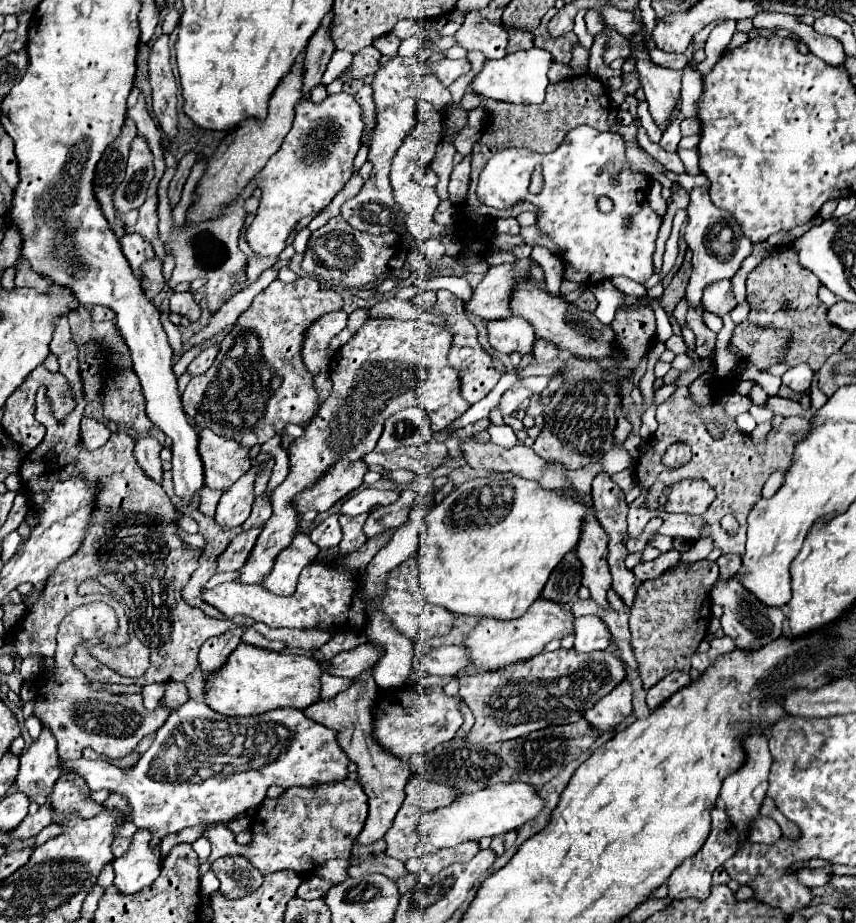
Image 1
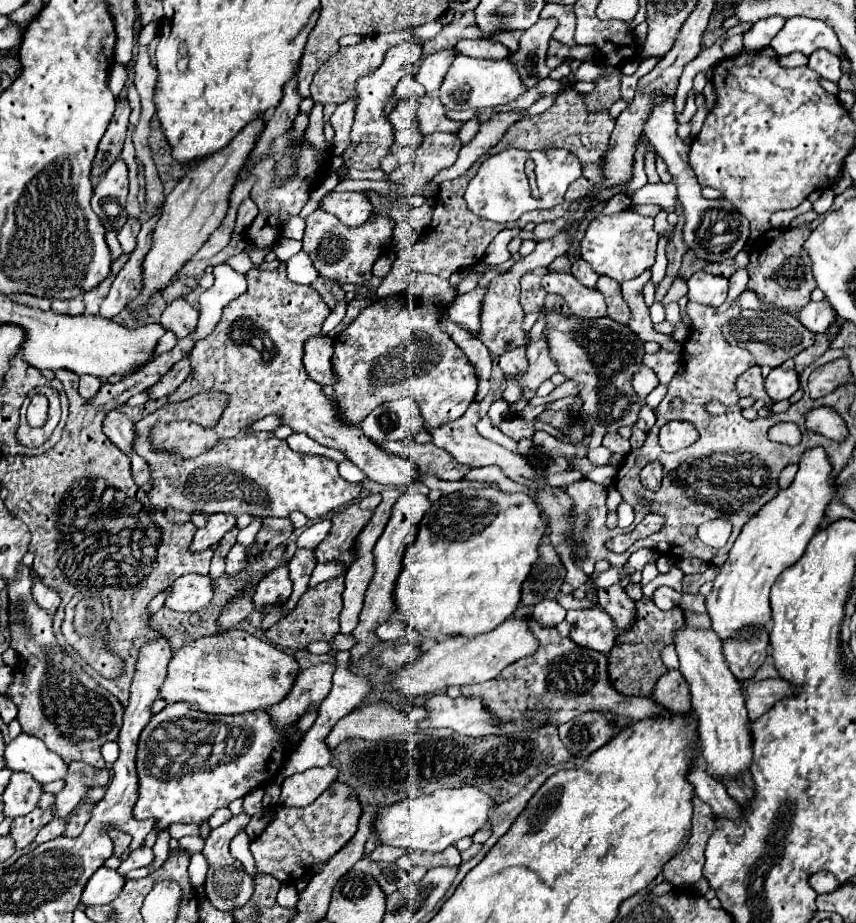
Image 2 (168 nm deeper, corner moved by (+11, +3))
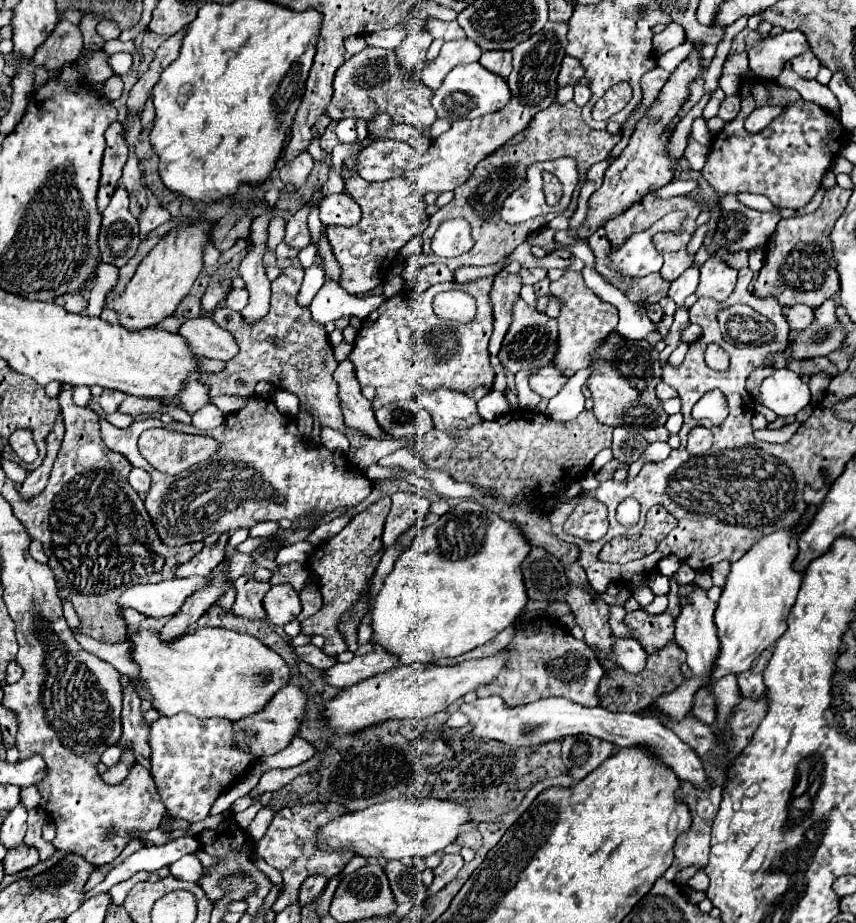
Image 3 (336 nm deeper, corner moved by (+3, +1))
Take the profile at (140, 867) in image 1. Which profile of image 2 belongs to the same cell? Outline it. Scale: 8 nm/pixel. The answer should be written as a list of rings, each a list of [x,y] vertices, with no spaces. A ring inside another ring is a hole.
[[[100,867],[100,871],[96,871],[92,875],[92,879],[88,881],[88,887],[84,889],[84,895],[80,901],[86,905],[112,903],[116,899],[116,895],[122,891],[124,883],[126,883],[126,879],[122,873],[118,873],[116,869]]]

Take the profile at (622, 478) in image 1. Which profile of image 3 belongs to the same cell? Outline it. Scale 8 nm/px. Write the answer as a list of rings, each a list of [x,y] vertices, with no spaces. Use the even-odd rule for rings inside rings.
[[[492,389],[490,393],[486,393],[480,401],[478,401],[478,413],[482,419],[492,419],[498,417],[500,413],[508,411],[508,401],[504,397],[502,391]]]

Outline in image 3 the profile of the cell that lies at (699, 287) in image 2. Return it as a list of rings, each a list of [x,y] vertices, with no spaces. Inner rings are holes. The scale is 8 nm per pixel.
[[[712,255],[700,267],[700,285],[696,289],[696,295],[724,301],[732,293],[734,285],[736,285],[736,271],[728,267],[722,259]]]

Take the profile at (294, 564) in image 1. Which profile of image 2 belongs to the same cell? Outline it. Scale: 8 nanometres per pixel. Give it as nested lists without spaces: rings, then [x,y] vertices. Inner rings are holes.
[[[278,563],[258,585],[254,595],[254,605],[260,609],[266,603],[282,603],[288,601],[292,593],[292,581],[288,577],[288,563]]]

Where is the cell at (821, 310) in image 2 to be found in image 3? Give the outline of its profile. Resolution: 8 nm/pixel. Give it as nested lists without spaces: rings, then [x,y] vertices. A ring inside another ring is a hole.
[[[806,305],[786,307],[784,315],[786,315],[788,325],[790,325],[792,331],[800,331],[800,329],[804,329],[804,325],[812,323],[812,309],[808,309]]]

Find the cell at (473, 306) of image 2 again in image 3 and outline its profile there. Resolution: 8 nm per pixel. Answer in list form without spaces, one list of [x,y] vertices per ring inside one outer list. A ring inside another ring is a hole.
[[[500,271],[494,279],[494,287],[490,293],[490,301],[494,309],[494,331],[492,331],[490,347],[488,347],[490,355],[496,355],[500,351],[502,339],[510,329],[512,307],[520,297],[520,287],[522,287],[522,279],[518,273]]]

